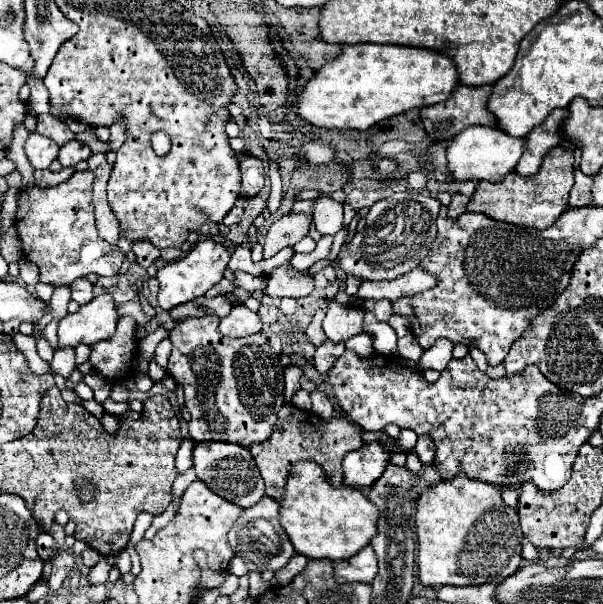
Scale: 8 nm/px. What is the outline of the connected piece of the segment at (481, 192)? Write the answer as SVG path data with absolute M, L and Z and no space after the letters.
M554 147L552 151L546 153L538 173L532 177L508 173L500 183L480 181L468 203L468 211L482 213L494 221L504 221L520 227L546 229L568 209L568 193L572 185L574 185L574 155L572 151Z

